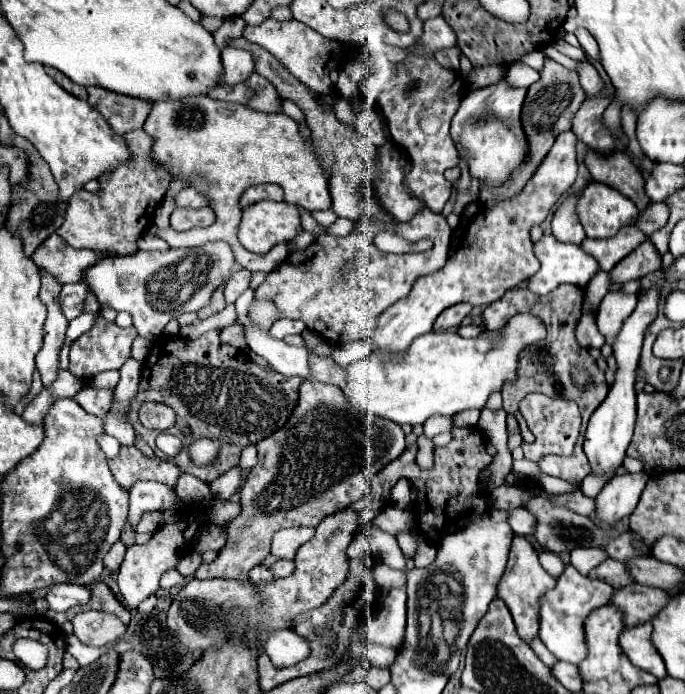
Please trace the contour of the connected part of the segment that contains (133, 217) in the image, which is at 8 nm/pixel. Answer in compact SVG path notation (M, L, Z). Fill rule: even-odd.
M134 130L124 134L124 140L130 150L130 160L126 164L118 164L112 172L104 172L104 176L96 178L100 184L98 192L80 190L76 192L66 208L64 224L58 234L78 250L92 250L98 254L134 254L138 250L138 238L152 224L156 198L162 198L170 186L168 174L162 172L156 164L148 160L150 152L150 136L142 130Z

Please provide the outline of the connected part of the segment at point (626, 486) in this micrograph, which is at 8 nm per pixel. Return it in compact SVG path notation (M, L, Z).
M646 472L620 474L610 478L596 496L596 512L604 526L614 526L636 508L640 494L648 482Z

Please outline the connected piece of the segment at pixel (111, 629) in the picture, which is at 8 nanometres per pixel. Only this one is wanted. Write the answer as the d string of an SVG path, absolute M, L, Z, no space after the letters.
M88 610L78 614L74 620L74 634L80 638L82 644L88 646L104 646L108 642L120 640L126 634L126 624L118 620L116 614Z

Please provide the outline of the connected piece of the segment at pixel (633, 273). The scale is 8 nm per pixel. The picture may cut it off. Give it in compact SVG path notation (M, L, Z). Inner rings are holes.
M644 240L636 250L630 252L628 258L622 258L614 270L610 270L614 284L624 284L628 280L642 278L650 272L662 268L662 256L656 252L656 246L650 240Z

